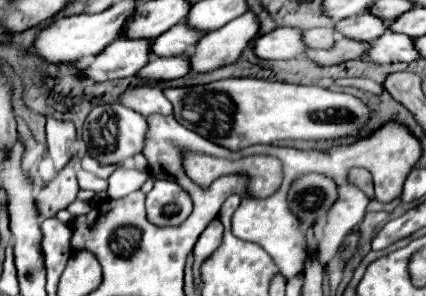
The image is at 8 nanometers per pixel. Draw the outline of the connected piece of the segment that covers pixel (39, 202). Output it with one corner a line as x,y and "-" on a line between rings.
72,160
64,170
58,172
58,176
46,184
38,196
36,196
36,206
38,206
38,216
40,220
46,218
56,218
56,214
68,204
76,200
78,194
78,180
76,180
76,160

